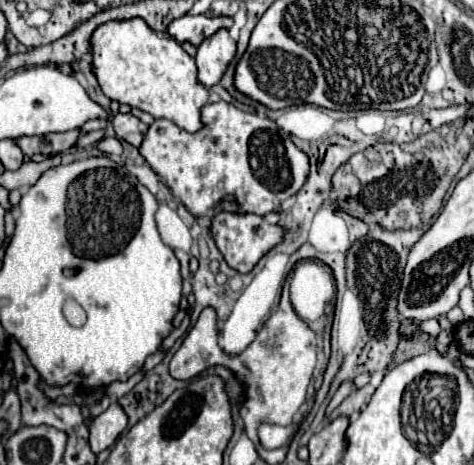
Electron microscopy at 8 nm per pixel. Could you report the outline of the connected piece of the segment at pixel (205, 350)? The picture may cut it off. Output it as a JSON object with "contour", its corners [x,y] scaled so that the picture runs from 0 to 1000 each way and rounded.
{"contour":[[[430,662],[405,710],[392,718],[384,744],[359,774],[359,804],[376,817],[401,817],[426,796],[464,783],[473,753],[460,744],[456,667]]]}

